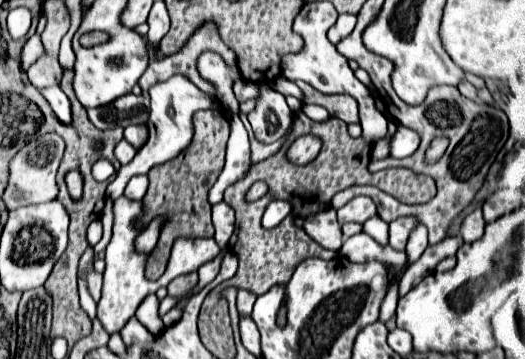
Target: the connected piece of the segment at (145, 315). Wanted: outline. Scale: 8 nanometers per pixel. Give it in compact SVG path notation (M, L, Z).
M149 294L143 302L141 302L141 306L137 308L137 318L151 330L151 334L159 334L159 330L163 330L165 328L165 324L161 322L161 318L159 318L159 314L157 314L157 308L159 308L159 300L157 300L157 296L155 294Z

